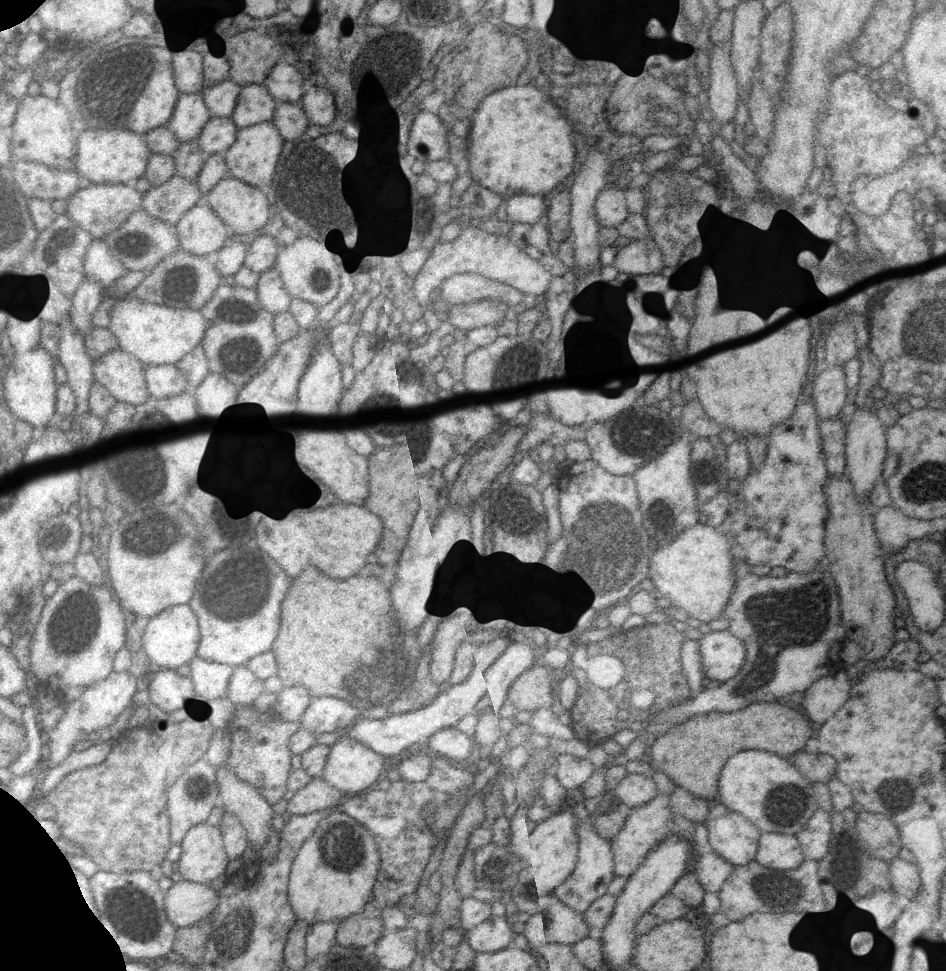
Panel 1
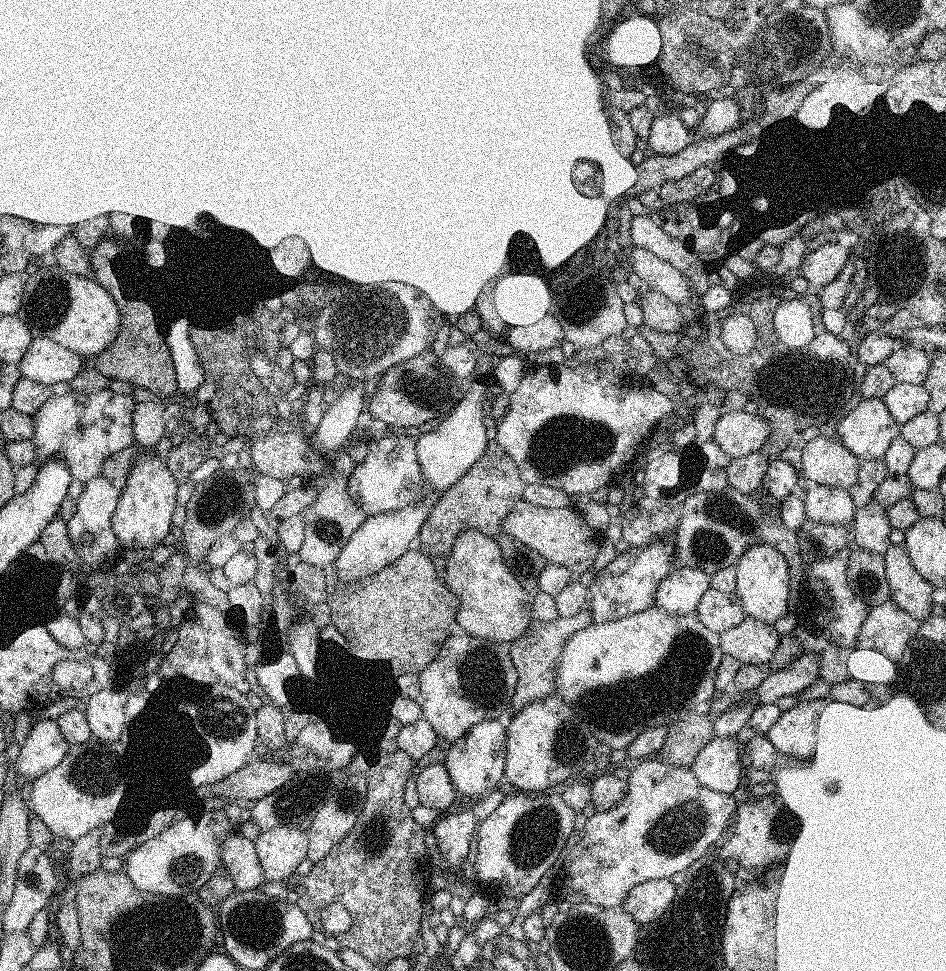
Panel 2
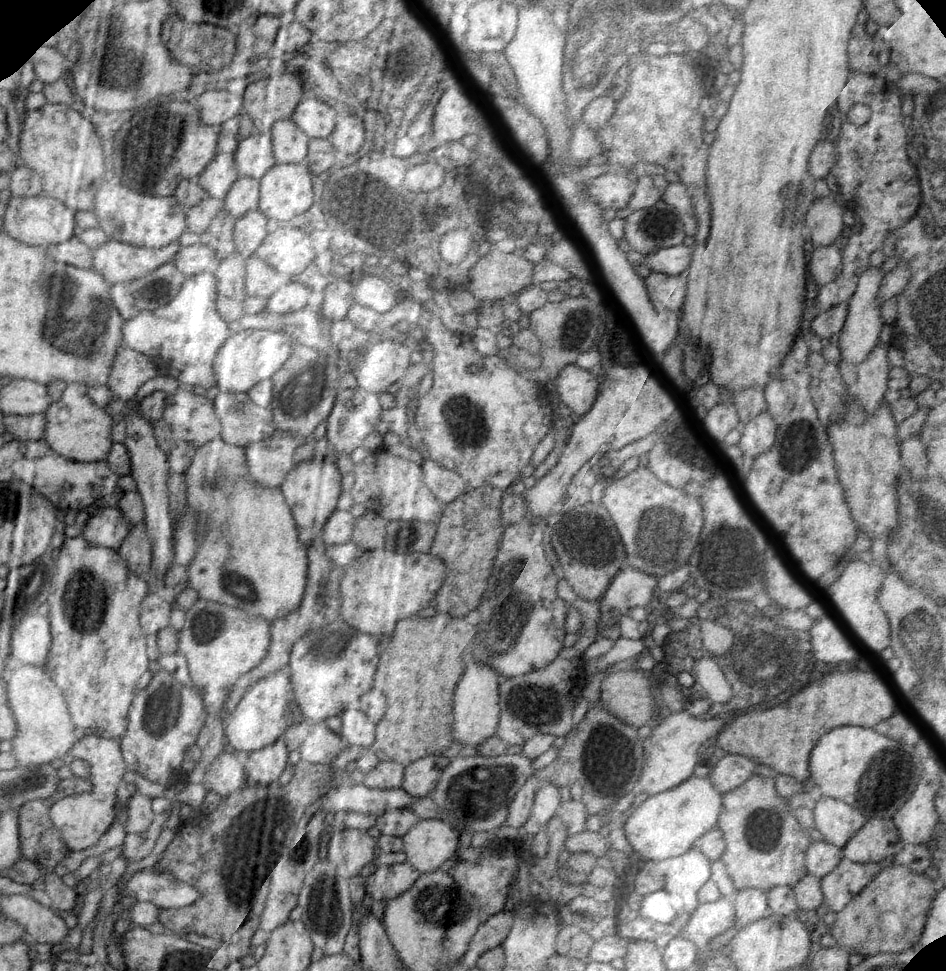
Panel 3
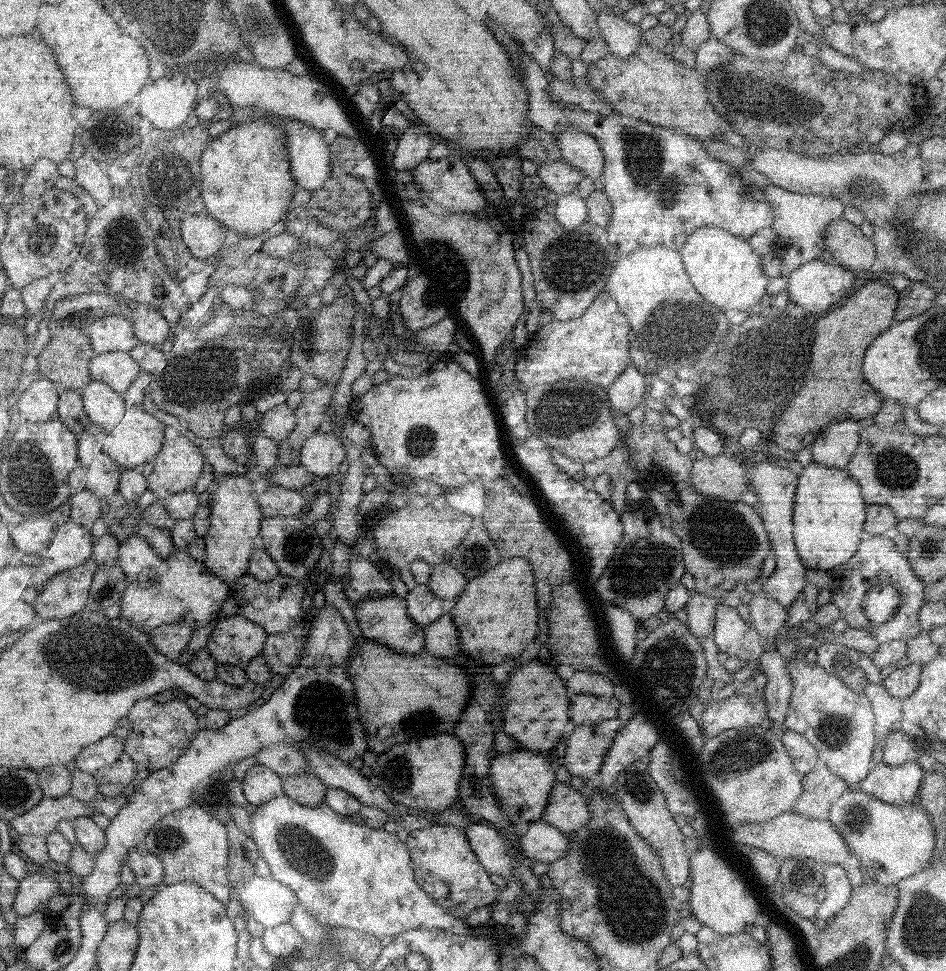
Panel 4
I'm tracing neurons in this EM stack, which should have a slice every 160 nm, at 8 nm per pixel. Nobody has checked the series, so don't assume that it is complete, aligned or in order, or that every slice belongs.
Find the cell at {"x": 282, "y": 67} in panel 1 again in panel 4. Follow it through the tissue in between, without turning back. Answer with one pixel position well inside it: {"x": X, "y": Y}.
{"x": 113, "y": 334}

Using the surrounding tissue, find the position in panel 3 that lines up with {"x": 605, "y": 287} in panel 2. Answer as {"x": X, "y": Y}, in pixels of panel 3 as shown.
{"x": 571, "y": 305}

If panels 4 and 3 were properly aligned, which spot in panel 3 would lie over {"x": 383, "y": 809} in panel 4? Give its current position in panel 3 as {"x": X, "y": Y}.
{"x": 166, "y": 643}

